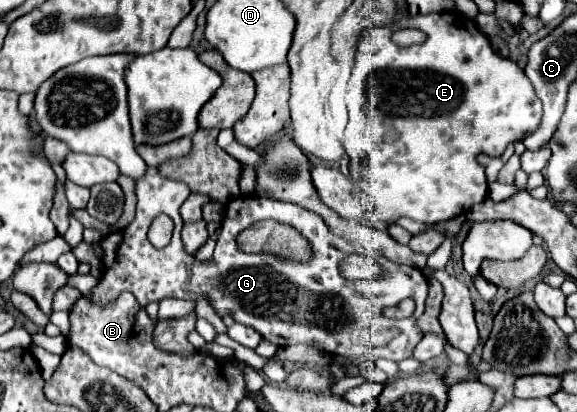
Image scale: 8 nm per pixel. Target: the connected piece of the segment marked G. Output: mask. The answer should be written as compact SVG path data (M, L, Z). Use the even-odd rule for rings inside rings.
M148 167L146 175L142 179L136 179L136 195L138 195L138 205L136 205L136 219L122 231L122 243L116 245L114 257L110 257L110 235L106 235L100 241L102 247L102 263L104 263L104 275L100 277L98 287L94 287L94 291L90 291L90 301L94 305L106 307L110 303L114 303L114 299L118 299L118 295L122 291L130 291L136 295L138 303L142 307L146 307L148 303L156 301L160 303L162 299L190 299L194 303L198 303L200 299L206 299L212 309L224 317L224 315L232 315L234 321L256 329L264 339L272 341L278 347L284 345L296 345L296 343L304 343L316 349L324 349L326 353L334 353L334 355L342 355L342 357L354 357L352 351L352 337L358 335L358 331L362 329L362 317L366 311L374 309L380 319L384 319L384 327L396 327L400 329L400 335L396 339L392 339L386 347L382 347L382 357L384 359L392 359L392 361L400 361L412 355L412 349L416 347L416 343L422 339L422 335L418 333L416 327L416 319L422 315L424 311L424 299L428 293L428 281L422 275L420 269L410 267L410 265L400 265L394 261L388 261L386 257L378 255L378 263L384 269L384 277L378 281L348 281L346 277L342 277L340 273L340 263L352 255L358 253L354 247L350 247L348 243L344 243L340 237L336 237L326 223L312 211L306 211L304 207L298 207L294 203L284 203L284 201L276 201L276 199L266 199L266 197L258 197L258 195L246 195L246 197L238 197L234 201L230 201L230 205L226 207L226 215L222 219L222 231L218 235L218 245L214 251L214 257L210 261L198 261L194 255L186 253L182 247L182 217L180 217L180 205L186 201L186 197L190 195L190 189L180 183L180 181L172 181L166 179L164 175L160 175L158 167ZM160 213L166 213L172 217L174 221L174 235L168 247L164 249L156 249L150 241L148 241L148 227L152 223L152 219ZM260 219L276 219L282 223L290 223L294 225L306 239L310 239L312 247L314 247L314 259L306 265L294 265L294 263L282 263L280 259L274 259L272 255L246 255L242 251L238 251L236 247L236 235L244 229L250 227L254 221ZM404 297L414 299L416 303L416 311L410 319L386 319L382 317L382 309L386 305L394 305L398 301L402 301Z

